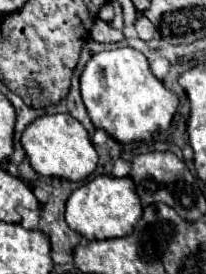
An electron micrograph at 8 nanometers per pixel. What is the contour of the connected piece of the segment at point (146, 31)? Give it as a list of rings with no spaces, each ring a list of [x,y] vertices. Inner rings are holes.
[[[139,17],[139,19],[135,21],[135,29],[137,29],[139,39],[143,39],[143,41],[153,39],[153,35],[155,35],[155,25],[153,25],[147,17]]]

